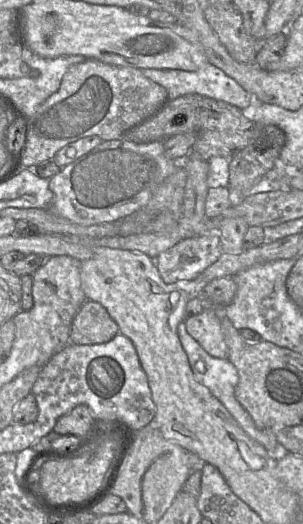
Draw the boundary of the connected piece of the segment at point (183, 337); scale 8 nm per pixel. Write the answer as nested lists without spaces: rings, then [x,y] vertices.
[[[181,322],[178,325],[177,331],[179,340],[187,355],[189,365],[196,381],[208,388],[212,395],[217,398],[228,410],[228,412],[232,415],[232,417],[244,430],[244,432],[250,438],[260,443],[274,457],[278,458],[279,456],[281,456],[281,454],[287,453],[279,446],[274,434],[270,430],[259,429],[256,427],[249,413],[237,401],[235,397],[235,389],[238,384],[239,377],[235,366],[228,360],[228,358],[220,359],[210,356],[202,348],[202,346],[189,335],[185,327],[185,322]]]

